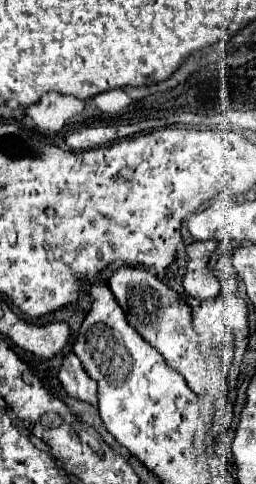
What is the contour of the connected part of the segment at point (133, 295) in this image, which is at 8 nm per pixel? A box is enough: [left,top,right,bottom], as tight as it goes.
[109,266,223,396]

